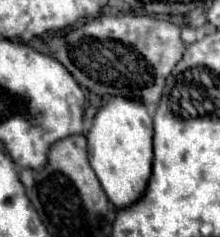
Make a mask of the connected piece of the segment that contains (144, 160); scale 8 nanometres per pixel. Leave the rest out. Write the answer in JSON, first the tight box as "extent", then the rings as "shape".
{"extent":[88,98,152,210],"shape":[[[110,98],[94,116],[88,132],[88,156],[114,210],[124,210],[138,202],[152,176],[152,116],[140,102],[126,98]]]}

